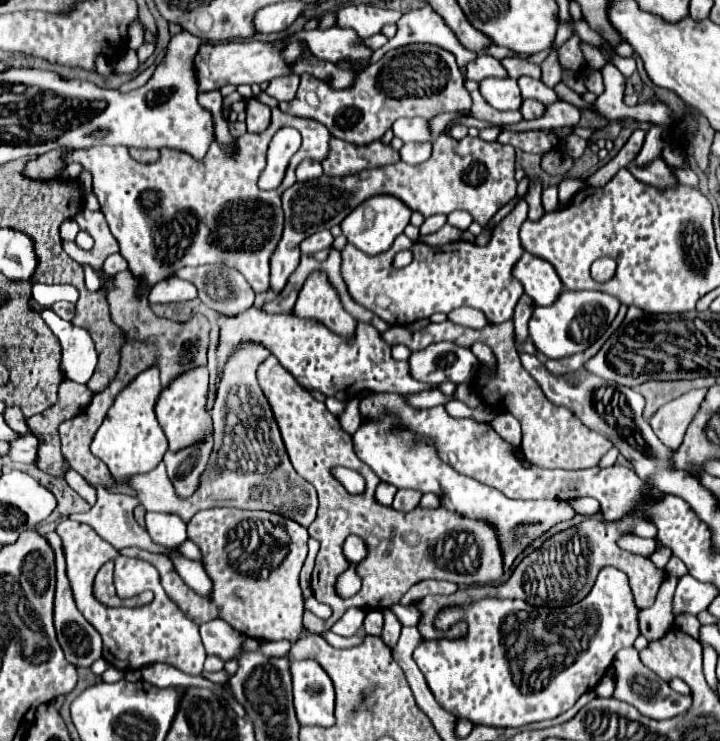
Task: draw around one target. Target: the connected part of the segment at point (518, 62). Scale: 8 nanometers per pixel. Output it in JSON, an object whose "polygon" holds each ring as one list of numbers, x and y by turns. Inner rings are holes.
{"polygon":[[506,57,506,59,502,59,502,65,504,65,504,69,508,71,508,75,512,77,512,79,518,79,518,77,522,77,522,75,530,75,530,77,534,77,534,79,540,79,540,65,536,65,536,63,530,63,530,61,524,61,524,59,512,59,512,57]]}

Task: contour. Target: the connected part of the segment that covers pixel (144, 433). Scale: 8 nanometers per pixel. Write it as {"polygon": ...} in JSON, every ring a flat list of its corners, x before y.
{"polygon":[[154,367,146,369,126,389,122,389,118,393,104,423,100,425,100,429,94,435,94,441,90,447,92,453,108,465,110,473,120,483,128,481,128,477,142,475,142,473,156,469,156,465,162,461,164,453,168,451,166,437,164,437,164,433,156,421,156,413,154,413,154,405,160,397,158,395,160,391,162,391,162,385,158,379,158,369,154,369]]}

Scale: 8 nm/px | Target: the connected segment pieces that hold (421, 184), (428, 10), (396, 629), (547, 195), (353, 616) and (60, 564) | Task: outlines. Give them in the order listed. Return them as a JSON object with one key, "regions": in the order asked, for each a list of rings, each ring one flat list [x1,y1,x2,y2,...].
{"regions":[[[440,135,434,141,432,157,420,165,408,165,404,161,398,161,394,165,360,171,342,179,322,175,314,181,294,183,282,195,286,225,284,235,270,259,270,289,274,293,280,293,284,289,290,273,300,263,302,239,320,229,330,229,338,225,356,205,378,193,390,193,394,197,400,197,412,211,420,211,424,217,436,213,448,215,452,211,462,209,468,211,476,223,486,227,494,213,504,207,516,193,518,183,514,177,514,155,516,153,512,145,502,145,498,141,490,143,470,135,458,141]],[[424,5,422,9,412,9,400,17,398,33,384,47,373,52,370,64,381,59,386,51,408,45,408,43,430,43,430,45,448,49,450,53,456,55,460,71,464,71,464,65,468,65,468,61,476,57,476,53,466,51,460,45,460,41,456,39,452,29,444,23,444,19,430,5]],[[384,609,384,629,382,629,382,639,394,647,396,641,398,641,398,635,400,635,400,623,396,621,396,615,390,613,390,609]],[[550,185,550,187,544,189,542,205,544,205,546,211,552,211,554,207,558,207,558,187,556,185]],[[350,607,350,609,340,617,340,621,332,627,332,631,334,631,336,635,350,637,350,635,354,635,354,633,362,627,362,621,364,621,364,609]],[[50,531,44,535,48,545,52,545,52,551,56,555,56,599,54,599,54,627,58,633,58,643,66,655,66,659,76,665,76,667,92,667,92,663,96,659,102,657,102,641,100,635,96,633,96,629,82,617,82,613,76,609,76,603,72,599,72,591,70,591,70,583,66,577,66,563,64,563,64,553,62,553,62,541,60,537]]]}

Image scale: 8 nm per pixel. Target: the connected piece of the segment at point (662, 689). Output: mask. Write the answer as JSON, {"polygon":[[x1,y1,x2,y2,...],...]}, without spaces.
{"polygon":[[634,647,618,651,618,659,614,659,614,669,616,669,614,697,634,705,642,715,646,715,650,719,672,719,672,717,688,711,688,707,690,707,688,695,680,695,680,693,672,691,666,681,662,681,654,671,644,667,638,657,638,651]]}

